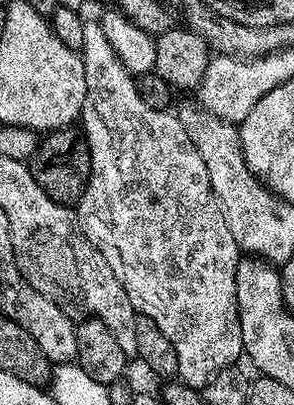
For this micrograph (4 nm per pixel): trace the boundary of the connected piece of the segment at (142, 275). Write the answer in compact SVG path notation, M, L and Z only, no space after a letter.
M85 21L82 46L78 53L86 76L86 100L80 110L79 121L82 123L85 136L88 137L92 171L90 180L86 184L86 192L74 207L77 223L85 240L98 252L102 252L114 276L118 276L122 288L126 288L126 296L130 296L130 304L136 310L137 315L154 320L154 324L158 324L158 328L166 332L166 340L174 344L174 352L178 352L179 381L186 386L202 388L217 372L229 369L235 363L232 361L244 354L242 328L236 303L236 269L242 257L240 245L234 240L234 236L230 236L230 228L226 228L220 202L210 188L210 176L206 172L206 164L202 164L202 156L198 156L186 128L182 128L179 117L175 113L168 110L155 110L142 101L142 96L138 96L138 88L133 75L129 74L122 60L118 60L114 48L110 48L110 40L106 40L99 21Z

